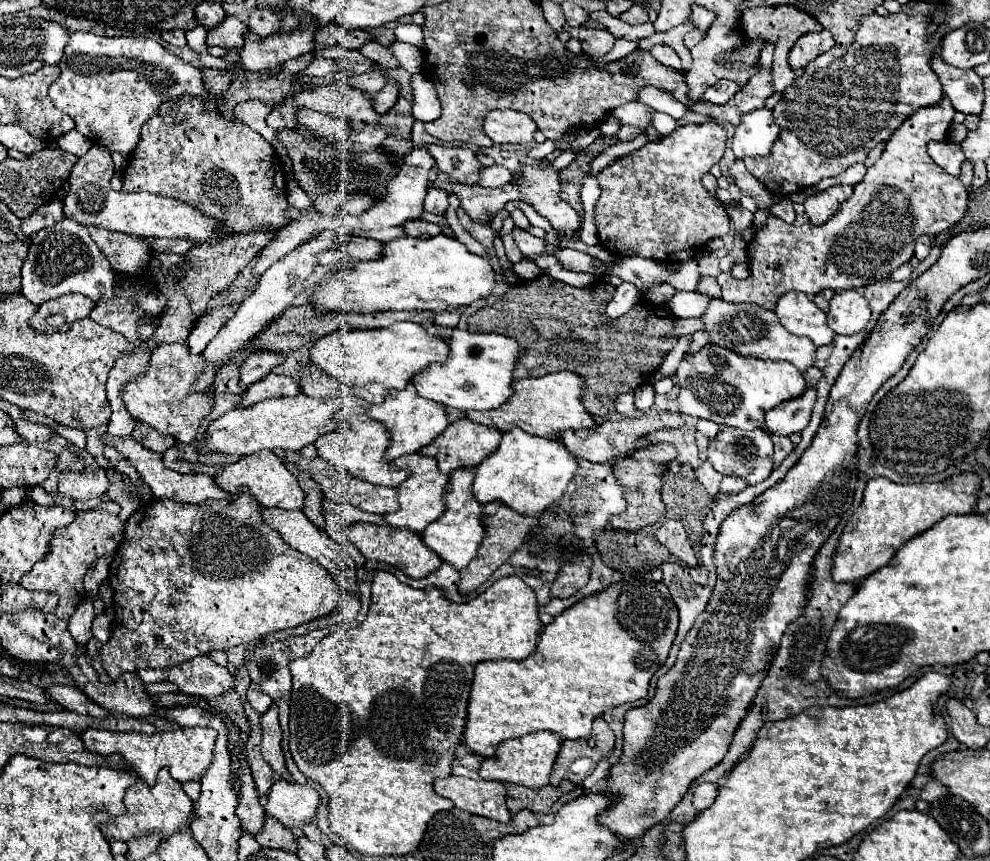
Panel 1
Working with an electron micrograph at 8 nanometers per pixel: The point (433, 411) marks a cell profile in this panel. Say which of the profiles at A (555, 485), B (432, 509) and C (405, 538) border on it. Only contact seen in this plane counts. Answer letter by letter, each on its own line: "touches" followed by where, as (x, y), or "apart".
A: apart
B: touches (405, 454)
C: apart

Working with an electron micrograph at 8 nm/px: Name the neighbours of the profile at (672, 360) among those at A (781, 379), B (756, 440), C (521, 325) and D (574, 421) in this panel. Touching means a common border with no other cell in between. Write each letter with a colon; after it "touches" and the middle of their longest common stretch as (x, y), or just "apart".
A: touches (680, 362)
B: apart
C: touches (667, 352)
D: apart

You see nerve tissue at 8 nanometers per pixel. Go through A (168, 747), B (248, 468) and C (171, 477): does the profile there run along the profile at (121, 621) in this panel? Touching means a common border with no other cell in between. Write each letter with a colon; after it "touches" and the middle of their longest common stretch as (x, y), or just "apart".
A: apart
B: touches (250, 494)
C: touches (193, 503)

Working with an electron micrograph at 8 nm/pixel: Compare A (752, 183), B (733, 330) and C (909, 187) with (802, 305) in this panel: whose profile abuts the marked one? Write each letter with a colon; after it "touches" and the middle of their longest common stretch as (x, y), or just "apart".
A: apart
B: touches (792, 332)
C: touches (789, 291)

